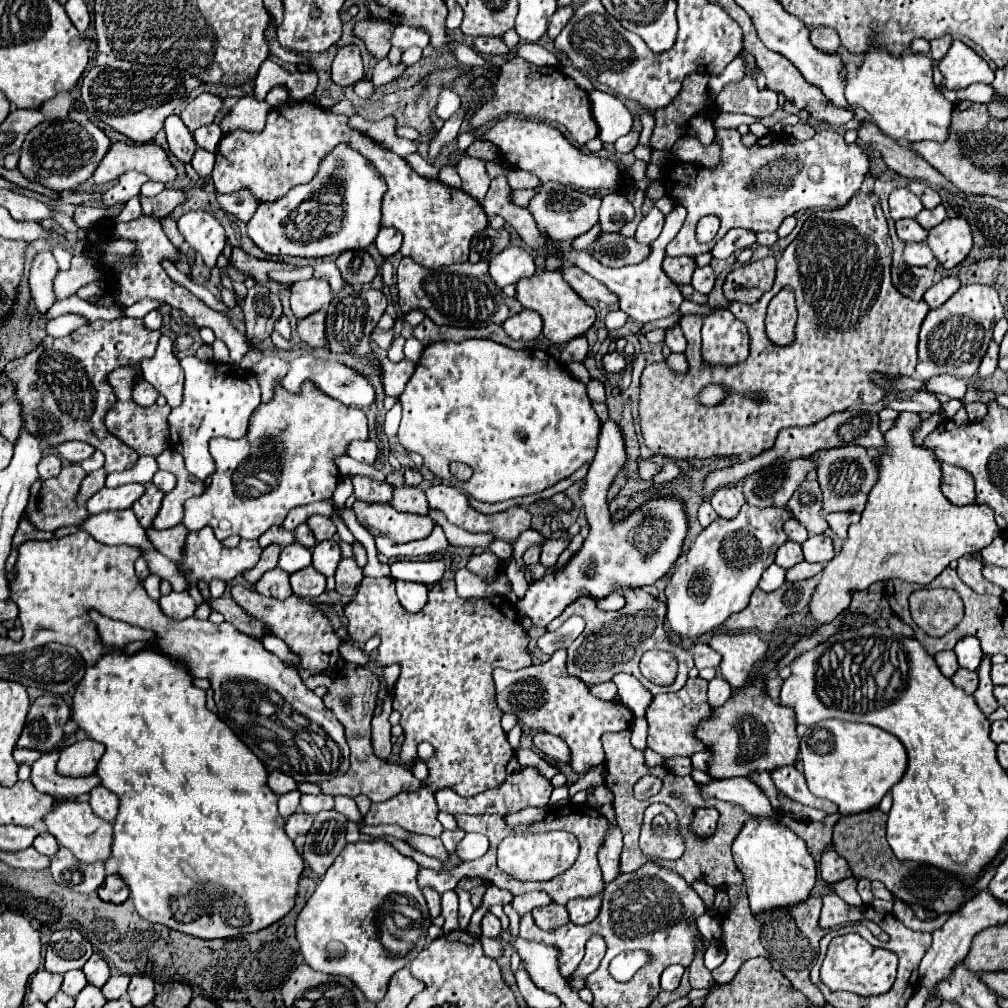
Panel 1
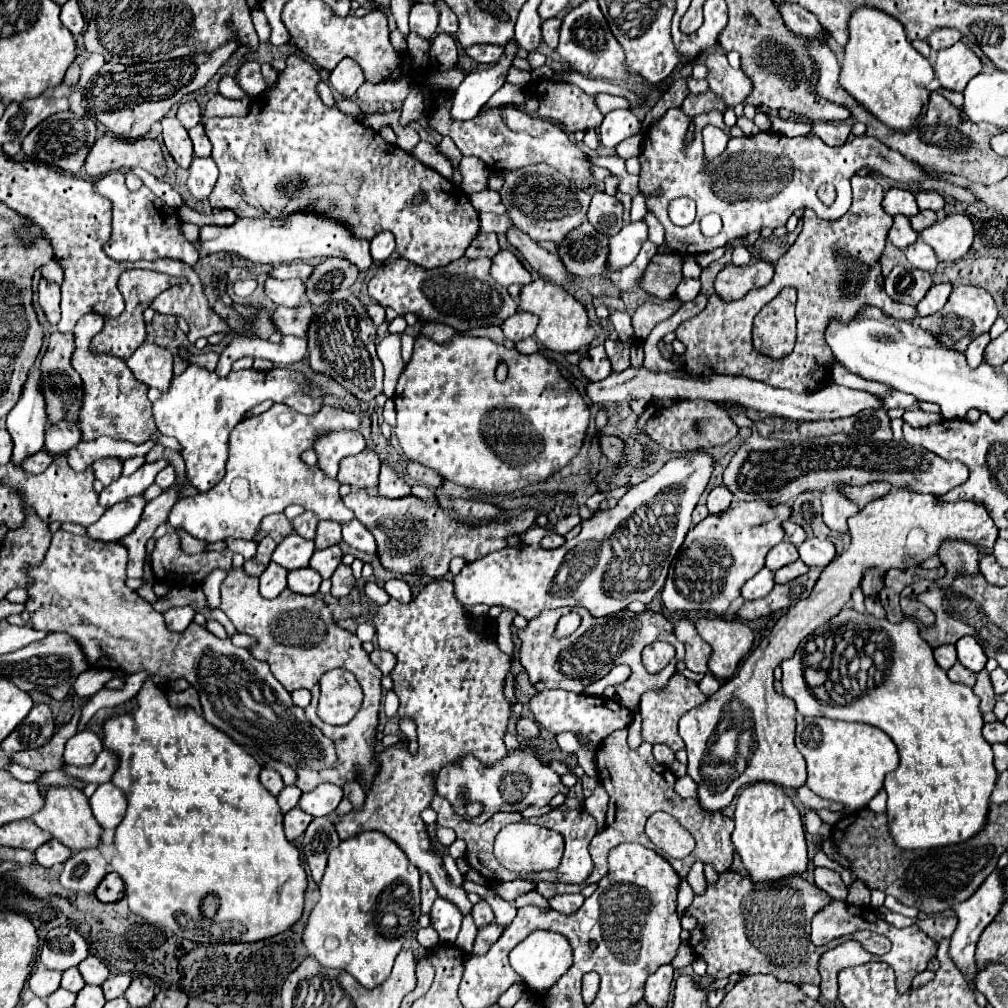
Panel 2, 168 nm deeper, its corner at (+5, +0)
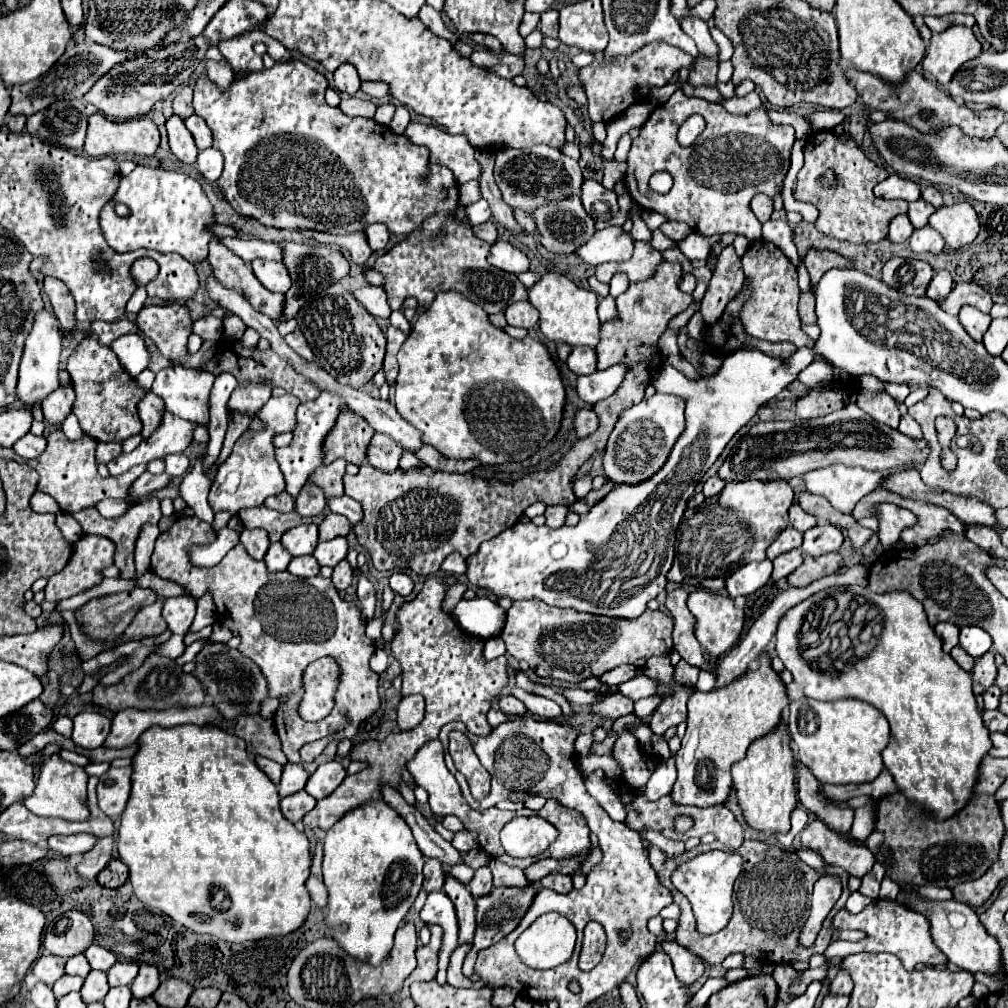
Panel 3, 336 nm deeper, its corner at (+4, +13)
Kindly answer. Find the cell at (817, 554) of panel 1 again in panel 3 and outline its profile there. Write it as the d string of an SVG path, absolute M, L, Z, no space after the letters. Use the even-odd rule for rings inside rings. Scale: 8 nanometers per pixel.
M818 524L804 532L802 550L810 556L822 556L828 552L836 552L842 546L842 532L832 524Z

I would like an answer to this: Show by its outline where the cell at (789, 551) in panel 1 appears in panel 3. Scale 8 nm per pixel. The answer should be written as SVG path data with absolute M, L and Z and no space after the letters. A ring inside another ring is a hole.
M788 526L784 532L780 532L780 536L770 544L768 548L768 558L774 560L776 556L780 554L786 554L794 548L800 548L802 546L802 534L798 530L794 530L792 526Z

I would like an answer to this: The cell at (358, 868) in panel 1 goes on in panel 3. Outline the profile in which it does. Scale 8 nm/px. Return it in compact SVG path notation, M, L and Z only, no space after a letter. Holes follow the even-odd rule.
M374 800L356 810L346 812L324 838L324 884L328 888L328 916L326 926L332 926L332 936L340 946L356 960L378 966L390 952L394 934L404 920L406 912L412 908L420 888L422 888L422 866L424 854L418 850L412 830L406 820L384 800Z

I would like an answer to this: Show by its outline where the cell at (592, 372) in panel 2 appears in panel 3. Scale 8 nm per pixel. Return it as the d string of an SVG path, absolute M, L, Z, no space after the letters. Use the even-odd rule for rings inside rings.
M572 348L566 364L574 374L588 376L588 374L596 372L596 352L586 350L586 348Z

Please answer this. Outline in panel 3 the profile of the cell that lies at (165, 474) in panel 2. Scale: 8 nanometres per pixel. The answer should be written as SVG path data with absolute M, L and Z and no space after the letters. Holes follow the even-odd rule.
M170 454L164 460L166 460L166 472L172 476L184 476L190 466L190 460L184 454Z

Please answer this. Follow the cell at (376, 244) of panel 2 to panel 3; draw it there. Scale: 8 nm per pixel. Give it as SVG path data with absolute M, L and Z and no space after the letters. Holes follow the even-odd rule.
M372 224L364 230L366 234L366 240L368 240L368 246L372 248L372 252L380 252L386 248L388 244L388 238L390 238L390 232L386 226L380 226L380 224Z

